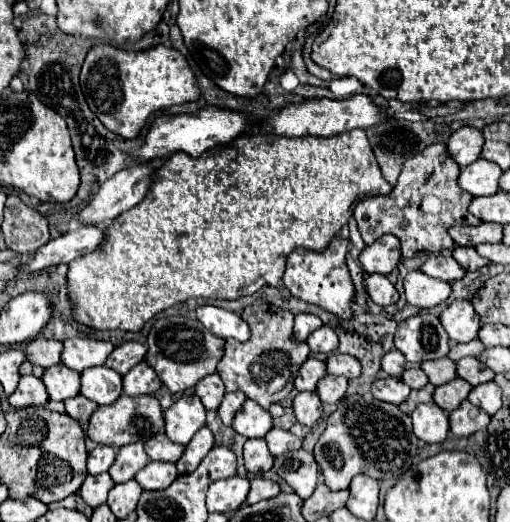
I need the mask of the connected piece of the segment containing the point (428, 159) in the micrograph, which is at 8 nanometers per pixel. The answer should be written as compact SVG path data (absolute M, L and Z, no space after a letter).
M444 143L428 145L424 151L408 159L402 165L398 183L388 195L366 197L356 205L354 217L364 243L370 245L382 235L392 233L400 239L402 257L414 257L420 251L440 253L442 249L452 249L454 241L448 235L448 227L480 223L480 219L468 213L472 195L466 195L466 191L458 187L458 175L460 167L446 155Z

